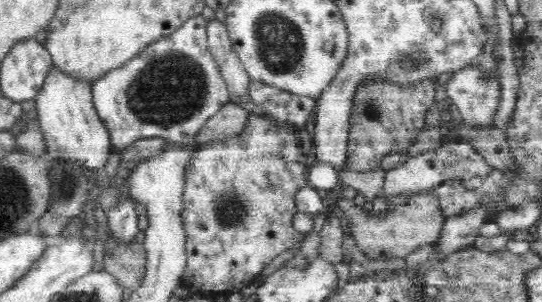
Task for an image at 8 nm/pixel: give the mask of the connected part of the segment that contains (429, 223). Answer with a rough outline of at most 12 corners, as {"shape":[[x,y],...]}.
{"shape":[[427,191],[372,217],[345,215],[370,259],[405,259],[437,243],[445,222]]}

